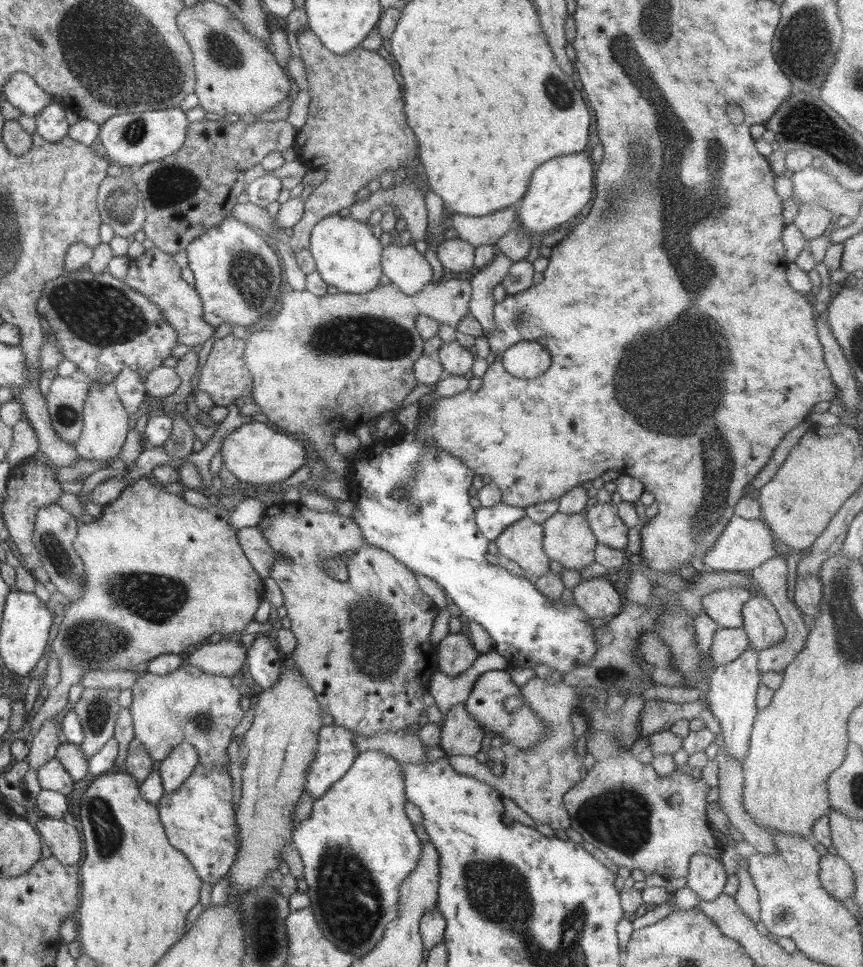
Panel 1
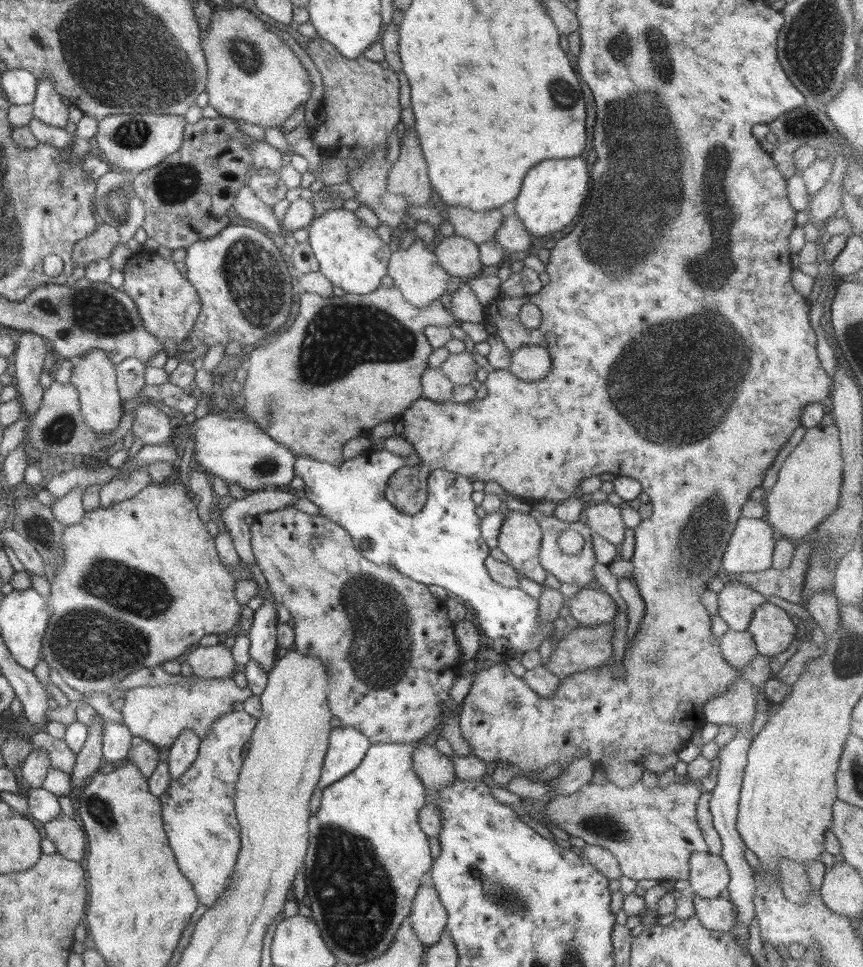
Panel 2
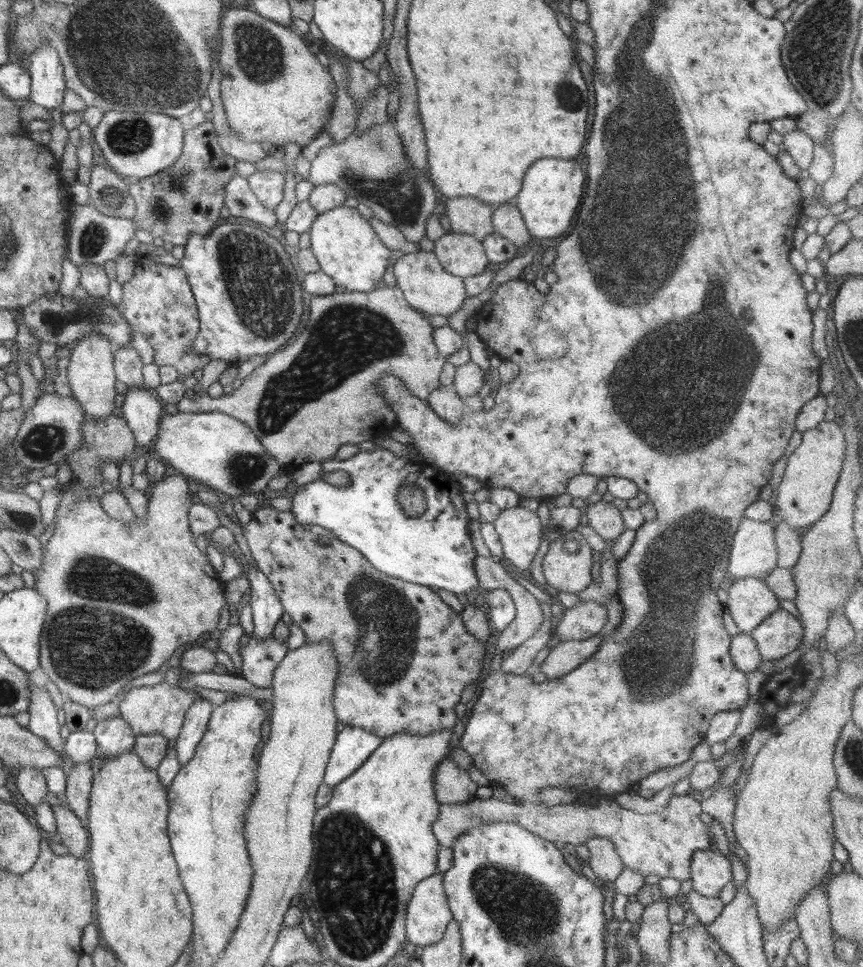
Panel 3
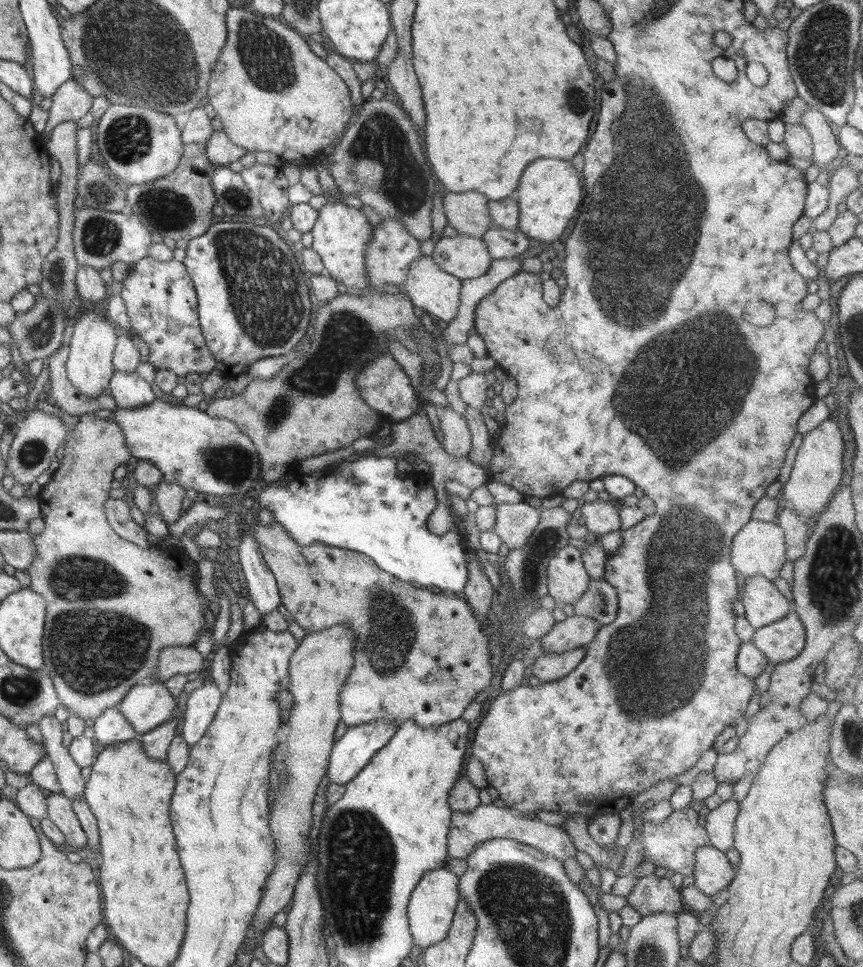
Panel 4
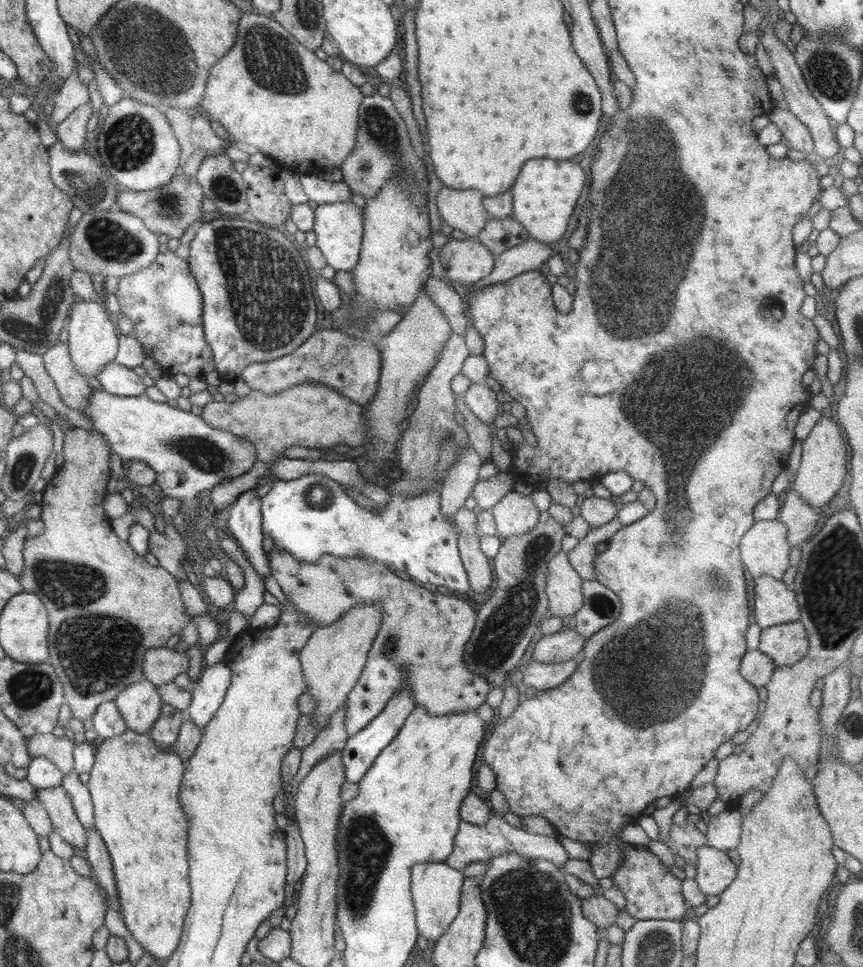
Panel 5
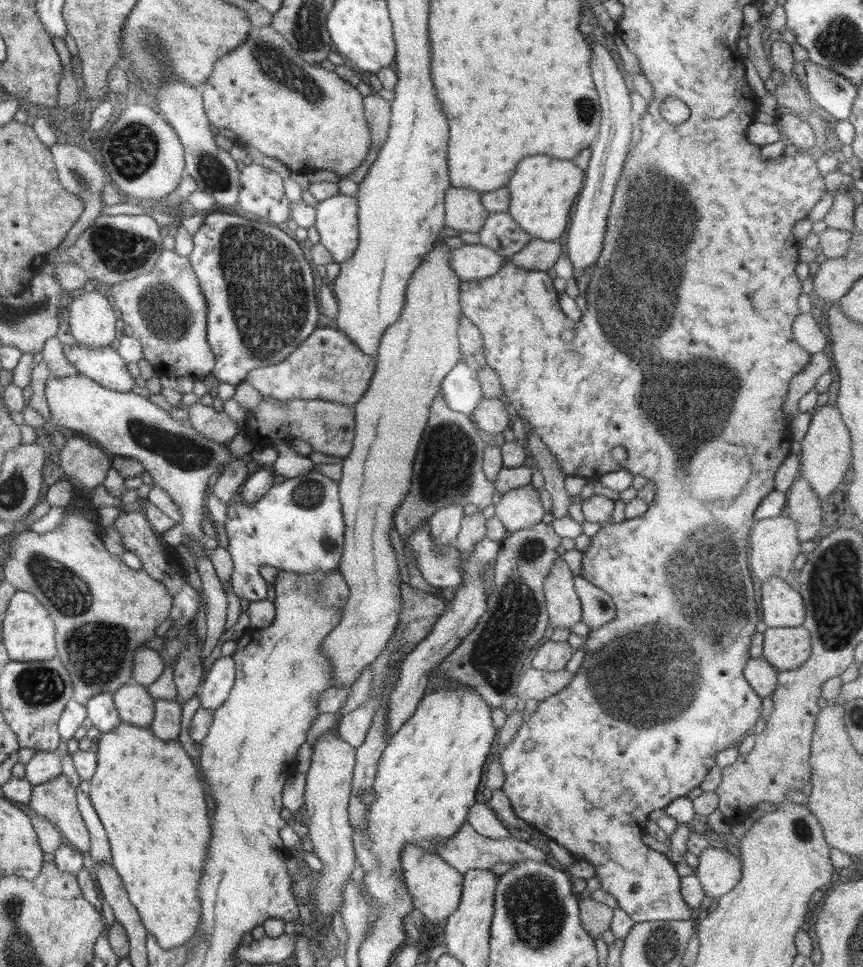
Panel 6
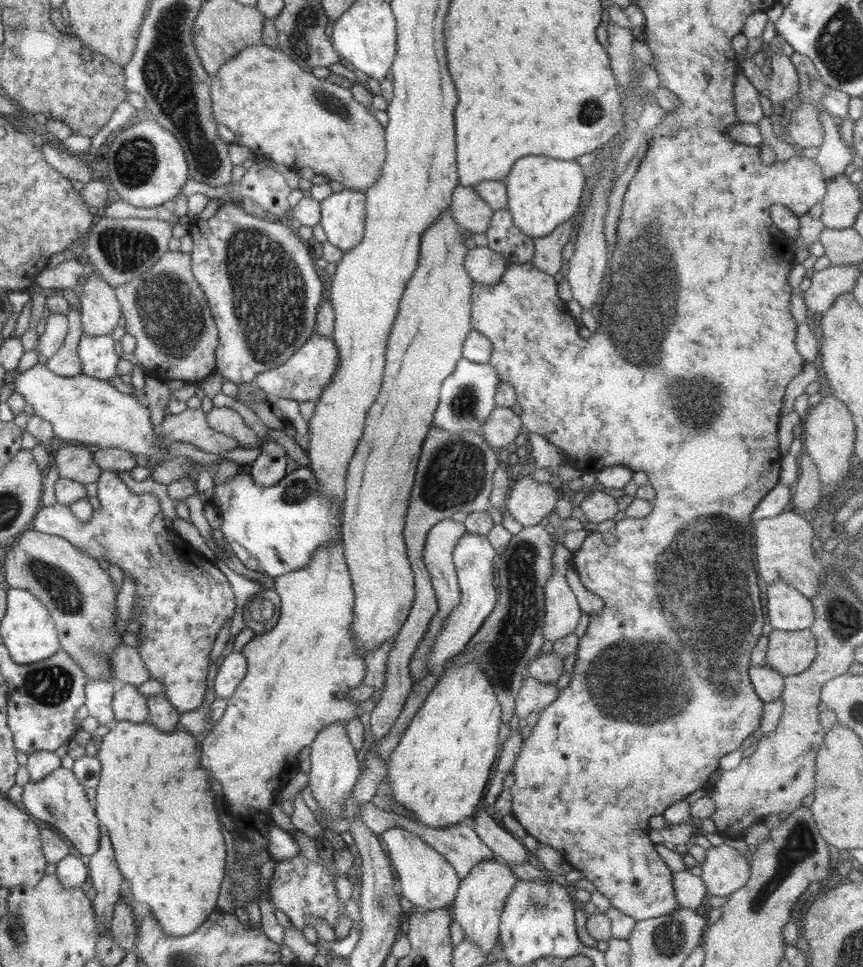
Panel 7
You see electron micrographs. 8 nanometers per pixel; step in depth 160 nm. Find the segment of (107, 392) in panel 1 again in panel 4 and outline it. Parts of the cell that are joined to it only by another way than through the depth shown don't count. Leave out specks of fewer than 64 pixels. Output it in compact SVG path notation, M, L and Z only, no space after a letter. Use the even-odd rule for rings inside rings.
M89 310L73 320L74 327L69 344L69 357L65 367L70 382L83 395L95 397L103 394L103 390L109 387L109 380L115 371L113 354L117 343L119 329L107 323L100 315Z

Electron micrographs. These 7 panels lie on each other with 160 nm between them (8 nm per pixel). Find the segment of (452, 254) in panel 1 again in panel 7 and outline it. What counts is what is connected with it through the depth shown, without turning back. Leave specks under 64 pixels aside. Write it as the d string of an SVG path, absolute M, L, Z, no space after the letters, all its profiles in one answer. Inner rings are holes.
M475 247L465 256L465 269L474 283L494 285L500 282L508 262L495 250Z

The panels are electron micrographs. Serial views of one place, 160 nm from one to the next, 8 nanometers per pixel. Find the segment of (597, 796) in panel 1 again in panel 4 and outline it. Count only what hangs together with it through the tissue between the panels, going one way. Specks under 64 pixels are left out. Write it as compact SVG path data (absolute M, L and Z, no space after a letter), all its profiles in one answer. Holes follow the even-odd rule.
M501 803L479 804L469 812L452 811L447 837L448 856L460 859L468 858L477 844L482 844L493 837L518 840L522 844L538 848L562 862L574 857L577 852L577 848L570 835L563 829L563 825L546 824L533 815L517 813ZM687 806L684 810L673 810L672 814L662 823L654 824L644 821L642 825L642 844L644 844L644 861L652 861L656 866L664 866L668 870L683 876L690 876L695 869L695 850L698 847L710 846L707 830L698 823L699 811Z

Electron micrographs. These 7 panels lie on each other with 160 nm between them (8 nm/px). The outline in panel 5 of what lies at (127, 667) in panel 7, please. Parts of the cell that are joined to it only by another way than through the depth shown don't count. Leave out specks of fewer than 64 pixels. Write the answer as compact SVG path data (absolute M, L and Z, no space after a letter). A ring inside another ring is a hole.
M166 646L148 649L143 656L143 676L156 686L172 683L177 674L187 673L189 666L185 652Z

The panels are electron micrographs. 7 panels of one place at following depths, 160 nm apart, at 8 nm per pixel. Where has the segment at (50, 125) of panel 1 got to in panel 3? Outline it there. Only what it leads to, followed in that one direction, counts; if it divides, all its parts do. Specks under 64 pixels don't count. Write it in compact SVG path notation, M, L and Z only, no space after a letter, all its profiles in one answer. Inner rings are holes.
M44 43L29 55L27 68L31 76L31 94L28 101L46 108L49 113L64 102L65 74L57 50Z

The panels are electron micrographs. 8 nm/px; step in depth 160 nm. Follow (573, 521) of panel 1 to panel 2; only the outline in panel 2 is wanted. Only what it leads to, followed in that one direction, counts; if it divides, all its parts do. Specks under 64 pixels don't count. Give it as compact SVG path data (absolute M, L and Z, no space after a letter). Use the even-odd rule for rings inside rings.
M532 505L533 511L530 513L532 517L538 522L542 531L541 549L539 552L539 561L542 568L546 570L546 573L550 573L560 581L561 584L576 584L580 588L586 588L593 585L595 582L594 570L592 567L597 562L595 559L595 552L592 544L591 532L593 531L587 524L582 524L580 520L572 523L568 523L554 516L544 515L542 512L536 512L534 505ZM572 529L581 534L584 537L585 545L583 549L574 556L566 554L563 550L560 550L557 540L562 530Z

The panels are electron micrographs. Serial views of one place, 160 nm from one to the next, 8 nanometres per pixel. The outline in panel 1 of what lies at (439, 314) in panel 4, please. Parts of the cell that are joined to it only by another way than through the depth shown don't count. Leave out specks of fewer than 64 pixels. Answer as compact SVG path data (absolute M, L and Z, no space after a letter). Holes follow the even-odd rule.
M386 246L382 251L383 274L404 294L414 296L432 281L432 267L415 246Z

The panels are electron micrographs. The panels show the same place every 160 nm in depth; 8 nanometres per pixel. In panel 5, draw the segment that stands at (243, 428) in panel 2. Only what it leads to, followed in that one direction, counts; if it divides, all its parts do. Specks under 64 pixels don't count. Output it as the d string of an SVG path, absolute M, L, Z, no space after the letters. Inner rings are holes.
M95 390L90 393L89 405L83 410L84 416L92 421L93 428L106 437L106 441L122 460L141 461L148 465L156 473L156 484L166 497L180 500L179 508L186 520L182 531L186 533L191 542L193 554L203 561L212 556L209 542L202 534L204 521L194 520L193 510L198 507L198 497L202 490L216 488L220 482L234 480L238 476L247 474L256 463L256 448L244 439L232 435L231 432L212 428L206 424L201 416L194 415L190 411L184 411L179 407L168 405L164 402L155 402L146 394L138 396L120 396L103 390Z

